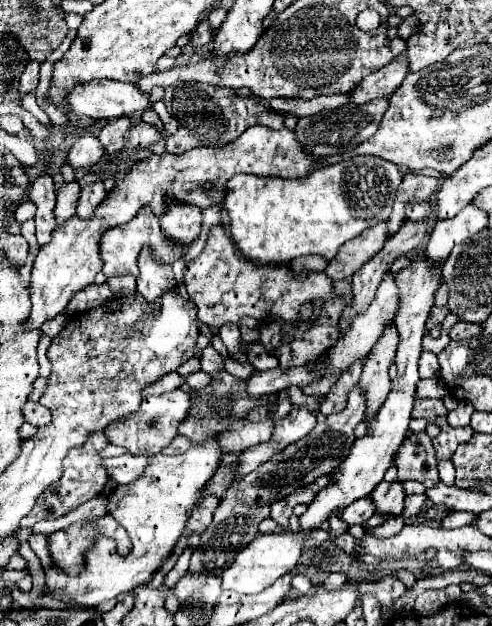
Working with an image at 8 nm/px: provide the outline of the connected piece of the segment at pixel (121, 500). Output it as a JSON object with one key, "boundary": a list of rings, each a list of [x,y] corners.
{"boundary":[[[208,437],[202,443],[192,445],[186,453],[178,457],[162,453],[148,457],[148,467],[144,469],[144,473],[132,483],[116,487],[114,493],[108,497],[108,515],[112,515],[126,529],[132,541],[132,551],[128,555],[120,555],[116,549],[116,541],[112,541],[112,537],[98,533],[94,537],[94,547],[84,553],[84,569],[76,577],[68,577],[66,571],[62,571],[50,561],[48,535],[30,535],[28,543],[32,551],[38,555],[40,563],[44,565],[46,573],[44,593],[60,601],[66,609],[96,607],[102,601],[110,601],[116,595],[128,593],[132,591],[132,587],[146,583],[180,539],[184,523],[188,519],[188,511],[192,511],[192,507],[200,503],[200,491],[218,469],[220,459],[222,449],[214,437]]]}

